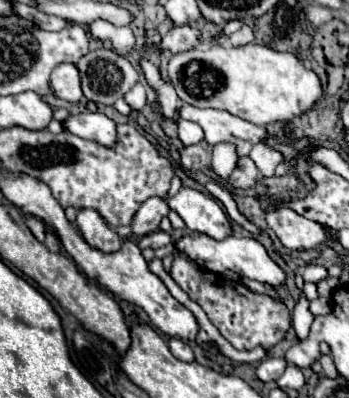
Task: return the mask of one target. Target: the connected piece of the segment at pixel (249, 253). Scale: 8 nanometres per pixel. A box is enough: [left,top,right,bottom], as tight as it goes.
[176,234,286,288]

